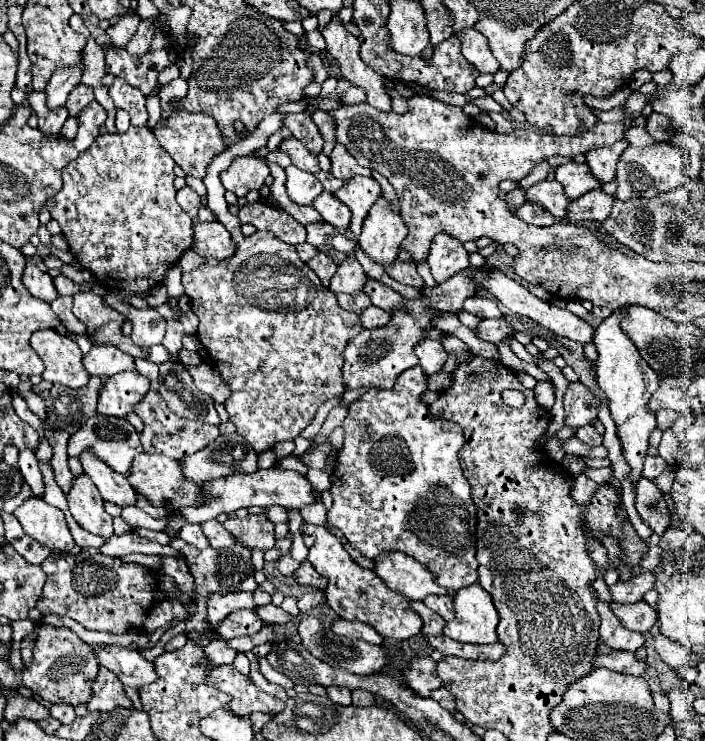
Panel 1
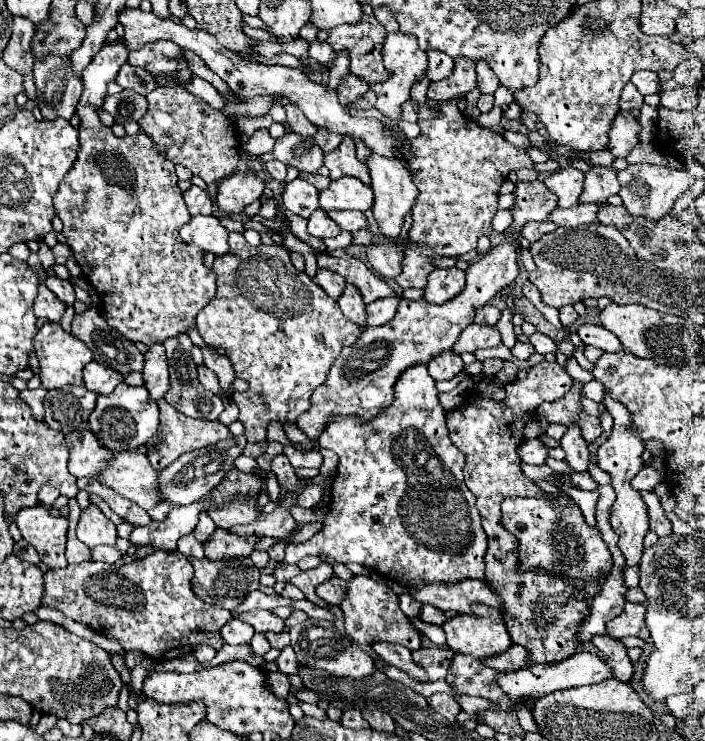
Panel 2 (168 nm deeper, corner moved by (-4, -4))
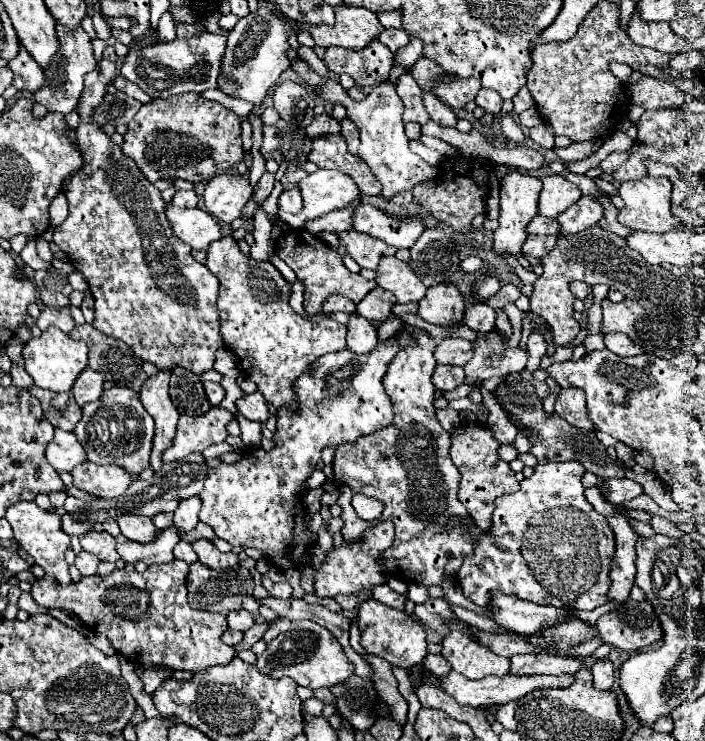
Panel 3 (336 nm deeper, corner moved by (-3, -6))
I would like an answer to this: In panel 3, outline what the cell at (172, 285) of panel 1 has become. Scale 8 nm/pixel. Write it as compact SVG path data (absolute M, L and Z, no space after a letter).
M183 366L173 368L169 394L181 414L203 416L211 410L211 404L203 390L203 382L199 380L197 374L193 374L191 370L187 370Z

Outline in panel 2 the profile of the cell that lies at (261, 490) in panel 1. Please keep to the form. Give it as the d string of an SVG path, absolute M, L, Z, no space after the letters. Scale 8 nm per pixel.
M204 500L204 502L196 502L192 506L180 506L180 508L172 508L168 518L164 522L150 522L148 526L138 526L132 530L130 534L130 544L134 544L136 548L142 546L152 546L156 550L176 550L176 542L180 536L190 534L196 526L198 514L206 512L210 506L214 506L212 502Z

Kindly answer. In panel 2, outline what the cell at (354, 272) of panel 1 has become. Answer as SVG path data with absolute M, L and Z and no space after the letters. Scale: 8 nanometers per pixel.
M346 286L346 290L344 290L344 294L340 296L340 300L338 300L338 306L342 308L342 312L344 312L344 316L350 320L350 322L354 322L356 326L360 326L360 328L366 328L366 304L364 304L364 300L362 300L362 296L360 294L356 294L356 288L354 286Z

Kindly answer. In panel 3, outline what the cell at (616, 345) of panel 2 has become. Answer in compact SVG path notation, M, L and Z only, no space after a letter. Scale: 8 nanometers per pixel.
M605 334L603 338L605 338L605 346L607 346L611 352L615 352L617 356L637 356L637 354L643 352L643 350L641 350L637 344L633 344L625 334Z

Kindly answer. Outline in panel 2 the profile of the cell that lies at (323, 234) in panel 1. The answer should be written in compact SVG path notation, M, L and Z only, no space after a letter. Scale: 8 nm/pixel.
M316 210L310 218L308 218L308 234L316 236L316 238L332 238L332 236L338 236L342 230L340 226L328 218L328 214L324 210Z

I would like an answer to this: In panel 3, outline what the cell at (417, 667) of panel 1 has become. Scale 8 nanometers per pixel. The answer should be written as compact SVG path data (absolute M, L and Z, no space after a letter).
M429 644L429 652L423 660L423 668L427 672L431 672L433 676L447 676L451 672L451 664L445 662L443 654L441 654L441 646L439 644Z

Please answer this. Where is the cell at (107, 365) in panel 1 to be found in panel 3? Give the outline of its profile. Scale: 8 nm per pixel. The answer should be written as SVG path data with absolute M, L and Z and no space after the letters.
M85 368L79 374L79 378L77 378L77 382L71 390L73 396L75 396L75 402L79 406L83 406L87 402L99 400L101 394L103 394L103 382L105 382L105 378L99 372L93 372L91 368Z

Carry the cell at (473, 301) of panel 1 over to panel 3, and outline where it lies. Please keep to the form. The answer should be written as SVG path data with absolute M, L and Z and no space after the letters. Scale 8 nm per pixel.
M475 304L465 310L465 324L477 332L495 330L495 310L489 304Z

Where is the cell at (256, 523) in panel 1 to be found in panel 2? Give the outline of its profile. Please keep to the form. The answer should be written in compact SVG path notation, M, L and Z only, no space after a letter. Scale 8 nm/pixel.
M216 528L212 538L204 542L204 556L208 560L224 560L224 558L240 558L248 556L254 550L256 536L234 536L228 530Z

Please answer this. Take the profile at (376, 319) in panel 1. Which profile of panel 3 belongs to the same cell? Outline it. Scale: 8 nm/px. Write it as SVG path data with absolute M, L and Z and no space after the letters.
M375 288L371 290L371 294L367 294L359 304L357 304L357 314L365 316L371 322L385 322L391 314L391 306L395 304L395 296L391 296L391 292L383 290L383 288Z

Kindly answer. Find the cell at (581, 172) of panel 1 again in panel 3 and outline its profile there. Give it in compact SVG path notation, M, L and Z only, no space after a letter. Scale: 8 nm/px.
M561 174L543 176L541 182L543 182L543 190L539 198L539 214L543 216L555 218L567 206L571 206L575 200L581 198L581 190Z

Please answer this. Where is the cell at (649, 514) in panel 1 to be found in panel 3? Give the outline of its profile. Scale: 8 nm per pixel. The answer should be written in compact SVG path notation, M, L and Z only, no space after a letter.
M651 514L651 526L657 534L663 534L663 536L669 536L669 538L681 538L683 532L677 528L675 522L663 518L663 516L657 516L657 514Z

